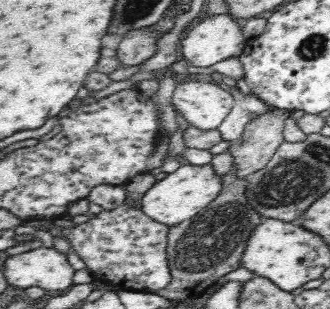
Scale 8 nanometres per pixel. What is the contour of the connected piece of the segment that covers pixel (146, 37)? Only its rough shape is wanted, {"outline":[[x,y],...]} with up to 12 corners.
{"outline":[[147,29],[122,36],[117,58],[122,67],[136,66],[156,52],[161,37]]}

